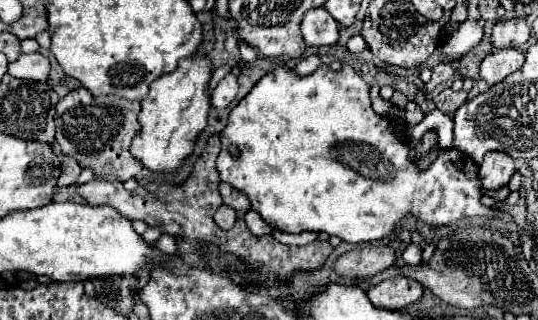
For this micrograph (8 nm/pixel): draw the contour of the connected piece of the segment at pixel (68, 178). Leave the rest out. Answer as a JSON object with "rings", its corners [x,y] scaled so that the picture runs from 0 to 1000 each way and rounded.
{"rings":[[[121,494],[117,519],[113,519],[113,550],[106,563],[106,581],[117,588],[117,581],[139,575],[143,556],[147,556],[147,544],[151,544],[151,519],[136,494]]]}

